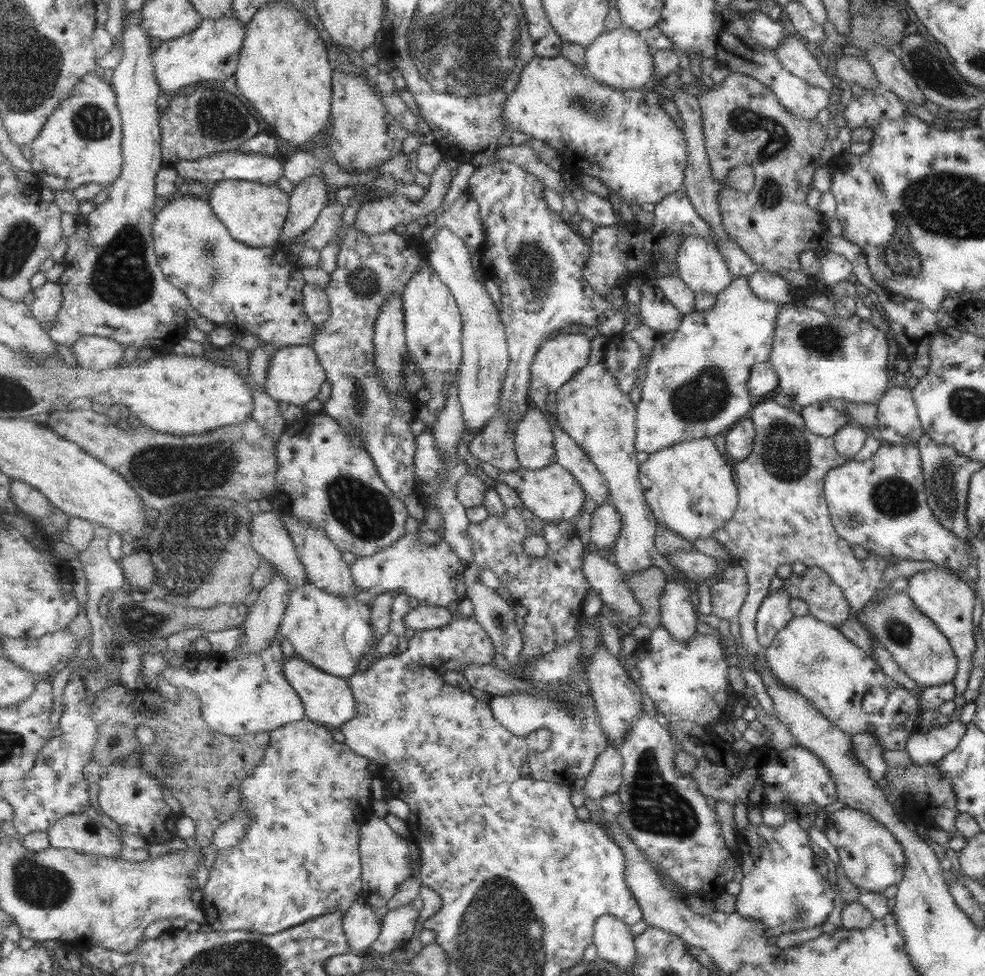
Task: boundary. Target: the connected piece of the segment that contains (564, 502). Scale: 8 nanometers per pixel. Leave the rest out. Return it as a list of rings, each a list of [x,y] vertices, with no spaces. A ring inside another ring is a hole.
[[[560,463],[536,470],[522,466],[512,472],[502,472],[499,478],[516,488],[527,507],[548,522],[576,521],[586,506],[587,494],[583,484]]]

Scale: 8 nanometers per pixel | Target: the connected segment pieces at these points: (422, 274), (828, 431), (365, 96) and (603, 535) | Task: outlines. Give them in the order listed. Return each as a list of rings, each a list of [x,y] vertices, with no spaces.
[[[426,263],[407,284],[403,294],[409,349],[421,369],[432,399],[428,406],[442,412],[448,404],[450,390],[460,376],[464,360],[464,321],[459,301],[431,263]]]
[[[814,403],[802,407],[801,415],[810,432],[824,437],[833,437],[849,422],[844,413],[836,411],[826,403]]]
[[[335,68],[333,79],[335,84],[333,96],[334,114],[332,114],[331,122],[336,128],[332,128],[332,132],[324,132],[324,134],[332,137],[330,141],[332,141],[334,159],[346,171],[356,173],[356,175],[364,175],[364,173],[370,173],[370,171],[374,171],[379,166],[384,166],[390,159],[400,155],[405,149],[405,142],[410,137],[410,132],[402,126],[402,122],[398,122],[388,112],[388,106],[384,104],[384,100],[376,92],[376,89],[370,86],[370,81],[362,75],[346,73],[338,70],[338,68]]]
[[[604,504],[595,512],[592,536],[598,547],[612,546],[623,534],[623,513],[614,504]]]

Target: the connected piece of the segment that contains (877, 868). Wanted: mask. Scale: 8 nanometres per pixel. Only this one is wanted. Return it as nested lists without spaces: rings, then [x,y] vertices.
[[[844,807],[827,816],[823,829],[828,840],[836,847],[844,873],[862,891],[884,893],[888,886],[897,885],[903,880],[906,857],[902,845],[869,814]]]

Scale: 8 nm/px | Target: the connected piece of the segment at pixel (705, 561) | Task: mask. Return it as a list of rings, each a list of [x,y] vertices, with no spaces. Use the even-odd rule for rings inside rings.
[[[678,549],[666,555],[674,566],[680,566],[691,582],[702,584],[706,578],[718,570],[718,562],[714,557],[698,551]]]

